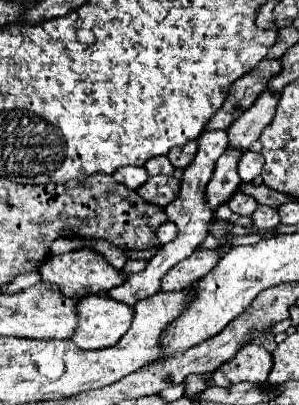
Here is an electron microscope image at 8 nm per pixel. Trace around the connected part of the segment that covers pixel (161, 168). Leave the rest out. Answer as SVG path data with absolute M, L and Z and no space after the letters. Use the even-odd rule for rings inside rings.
M155 157L155 159L149 159L145 163L145 169L149 175L173 175L175 167L169 163L167 157Z

